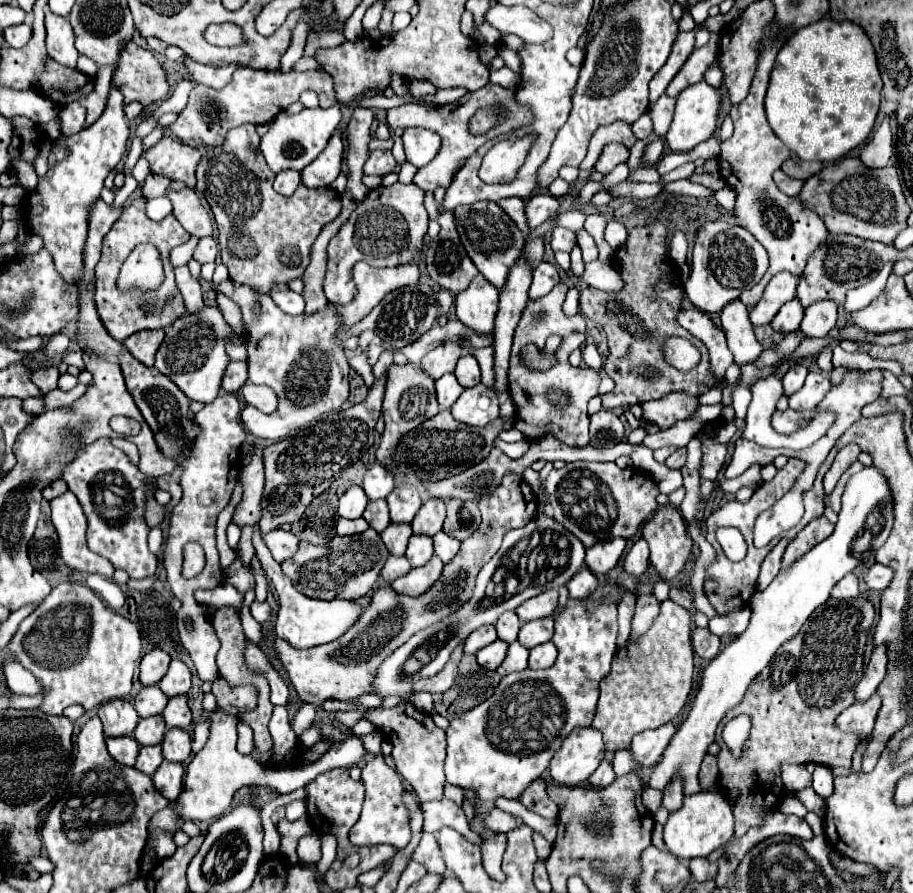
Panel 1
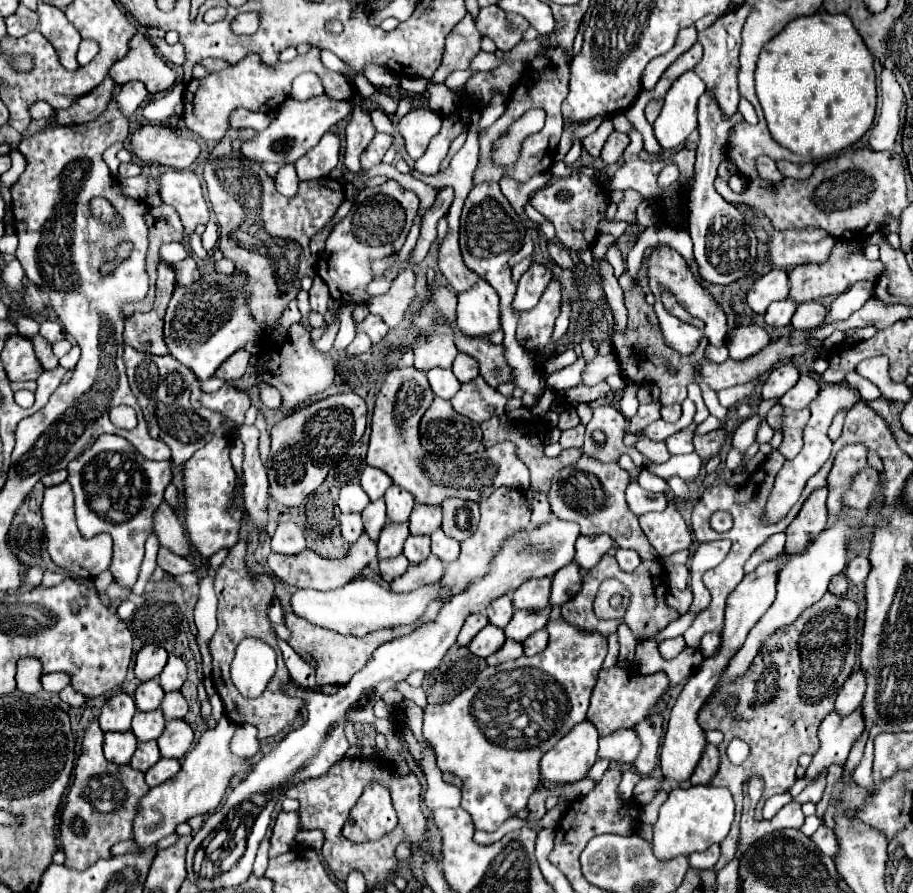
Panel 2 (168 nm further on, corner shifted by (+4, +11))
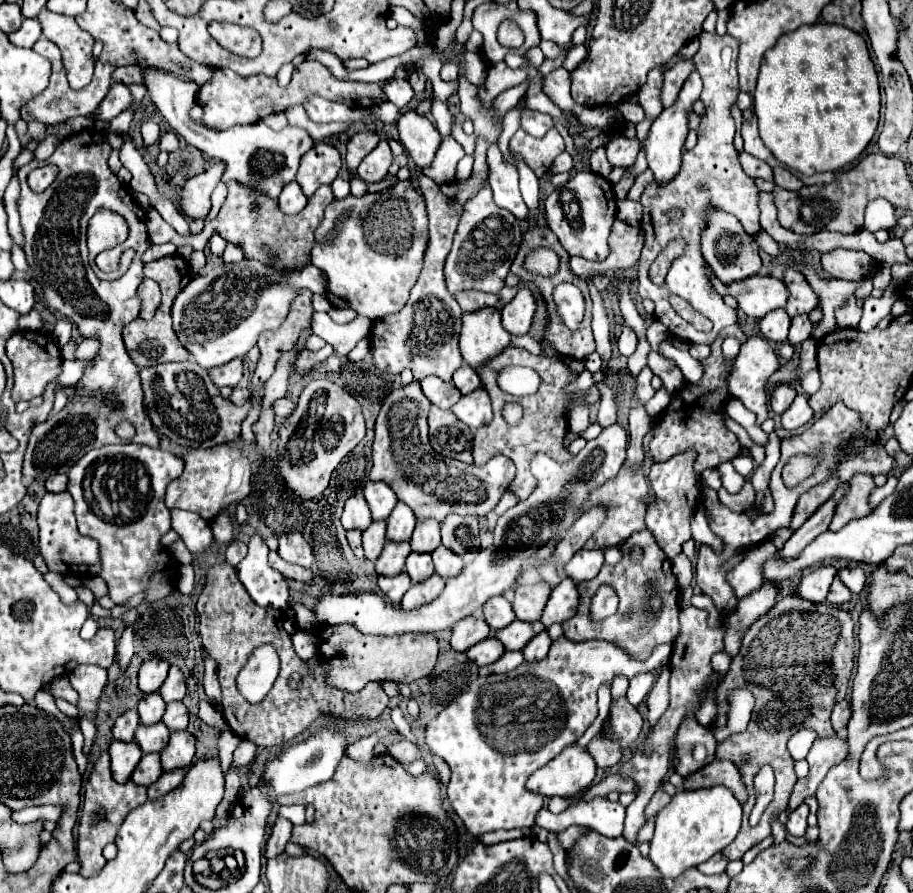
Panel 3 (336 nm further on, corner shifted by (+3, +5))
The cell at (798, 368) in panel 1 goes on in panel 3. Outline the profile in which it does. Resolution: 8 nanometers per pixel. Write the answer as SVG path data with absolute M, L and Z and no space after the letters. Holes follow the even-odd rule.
M778 384L770 394L770 408L776 414L782 414L792 404L794 396L796 396L796 390L790 384Z

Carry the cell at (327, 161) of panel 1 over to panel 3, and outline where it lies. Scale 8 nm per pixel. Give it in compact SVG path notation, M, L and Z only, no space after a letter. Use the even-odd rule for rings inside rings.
M318 142L304 154L300 160L300 170L296 174L296 182L304 190L306 196L312 196L316 188L322 184L332 184L334 178L338 176L338 170L342 166L340 152L326 142Z

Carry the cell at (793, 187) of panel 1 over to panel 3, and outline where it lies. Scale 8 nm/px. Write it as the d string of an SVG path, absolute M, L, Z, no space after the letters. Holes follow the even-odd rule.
M742 152L740 154L740 164L742 164L742 170L750 176L750 178L764 178L764 180L772 180L772 168L758 160L758 158L752 158L750 154Z

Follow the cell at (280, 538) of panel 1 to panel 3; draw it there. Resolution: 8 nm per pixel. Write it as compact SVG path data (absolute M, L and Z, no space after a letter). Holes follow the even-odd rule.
M290 532L290 534L282 534L278 538L278 554L282 560L290 562L290 564L300 564L304 568L312 566L312 548L310 544L304 540L304 536L300 532Z

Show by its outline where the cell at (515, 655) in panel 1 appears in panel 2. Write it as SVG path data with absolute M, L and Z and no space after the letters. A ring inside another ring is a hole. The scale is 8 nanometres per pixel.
M507 640L495 654L491 654L487 658L487 664L489 666L495 666L495 664L501 664L501 662L509 662L509 660L515 660L523 656L523 646L521 642L515 642L515 640Z

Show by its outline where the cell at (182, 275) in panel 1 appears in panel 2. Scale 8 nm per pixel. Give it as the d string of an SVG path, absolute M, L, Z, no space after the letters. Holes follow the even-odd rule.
M163 244L159 248L159 254L167 258L167 262L179 262L183 258L187 258L187 252L181 244Z

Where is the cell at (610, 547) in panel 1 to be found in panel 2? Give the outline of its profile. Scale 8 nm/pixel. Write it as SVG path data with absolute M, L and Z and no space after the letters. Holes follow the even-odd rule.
M607 534L579 536L579 540L575 544L575 562L579 564L579 568L591 570L593 566L599 564L603 554L609 552L611 546L613 546L613 540Z

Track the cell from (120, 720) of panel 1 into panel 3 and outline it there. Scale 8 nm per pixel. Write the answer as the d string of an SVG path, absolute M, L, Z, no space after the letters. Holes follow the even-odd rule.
M126 710L112 726L112 736L116 740L122 740L122 742L132 742L134 740L134 730L136 726L140 724L140 718L138 718L138 712L136 710Z

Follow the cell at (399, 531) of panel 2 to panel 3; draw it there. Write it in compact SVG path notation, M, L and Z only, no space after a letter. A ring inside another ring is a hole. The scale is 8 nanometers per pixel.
M388 540L384 544L382 554L376 560L376 572L396 576L398 572L404 570L404 562L406 562L408 554L410 554L410 542L392 542L392 540Z

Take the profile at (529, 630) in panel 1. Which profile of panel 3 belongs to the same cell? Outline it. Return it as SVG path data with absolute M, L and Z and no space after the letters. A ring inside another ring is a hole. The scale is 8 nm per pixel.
M514 620L504 630L496 632L496 638L504 644L506 650L522 650L526 646L526 642L530 642L532 636L536 636L542 630L544 630L544 624L540 620L538 622Z

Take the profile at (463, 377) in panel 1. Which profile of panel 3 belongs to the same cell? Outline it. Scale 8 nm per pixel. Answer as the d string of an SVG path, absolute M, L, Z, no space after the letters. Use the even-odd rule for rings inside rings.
M462 364L462 366L456 370L452 382L456 384L456 388L458 388L462 394L468 394L468 392L472 392L472 390L476 390L476 388L482 386L476 370L472 370L472 366L468 366L468 364Z

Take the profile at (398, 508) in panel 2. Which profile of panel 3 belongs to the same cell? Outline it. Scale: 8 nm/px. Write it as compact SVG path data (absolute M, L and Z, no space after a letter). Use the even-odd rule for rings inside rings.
M398 502L388 518L388 538L396 542L410 540L414 524L416 524L416 516L412 514L410 506L404 502Z

